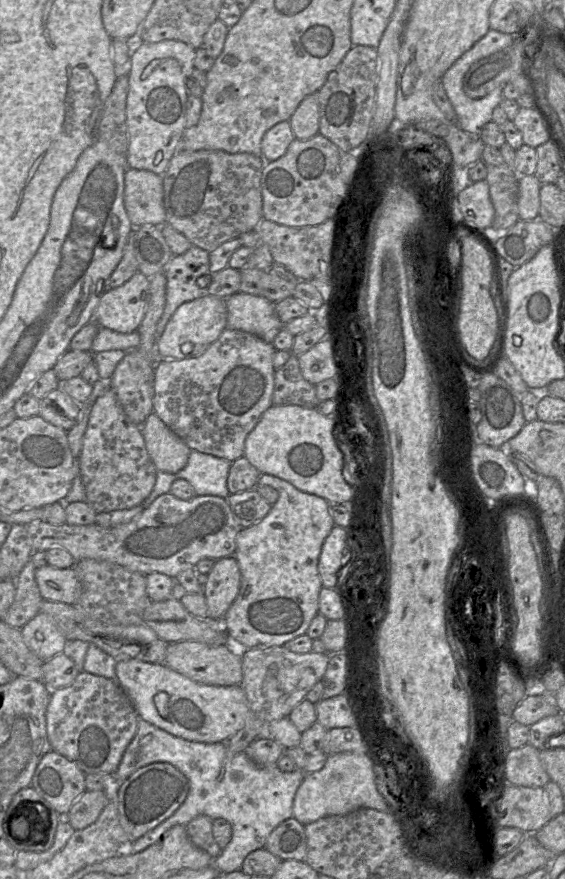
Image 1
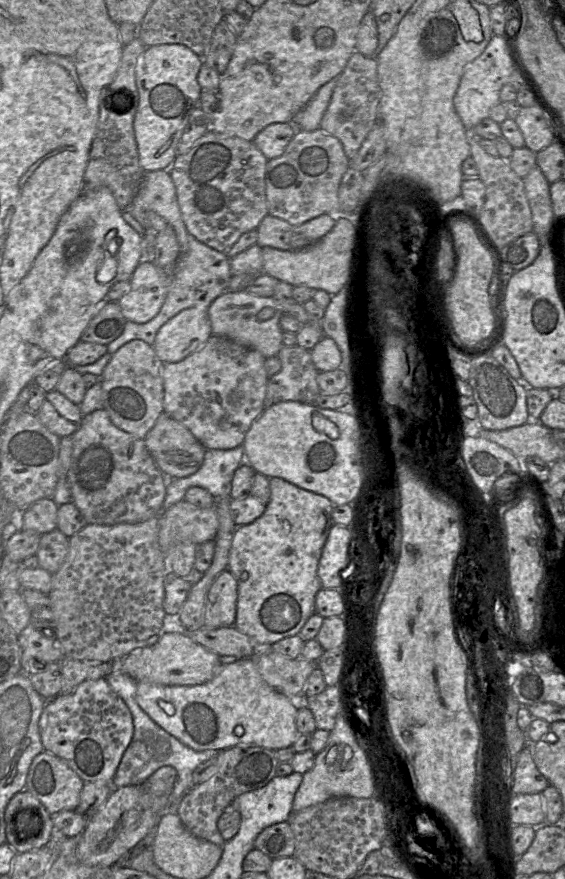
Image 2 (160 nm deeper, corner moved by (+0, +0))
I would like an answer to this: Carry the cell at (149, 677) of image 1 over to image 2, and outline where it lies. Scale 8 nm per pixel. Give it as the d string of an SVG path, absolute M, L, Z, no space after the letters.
M251 658L221 664L218 673L200 685L139 682L136 701L156 724L197 751L221 751L236 745L279 750L292 746L299 735L296 728L299 702L269 686Z

